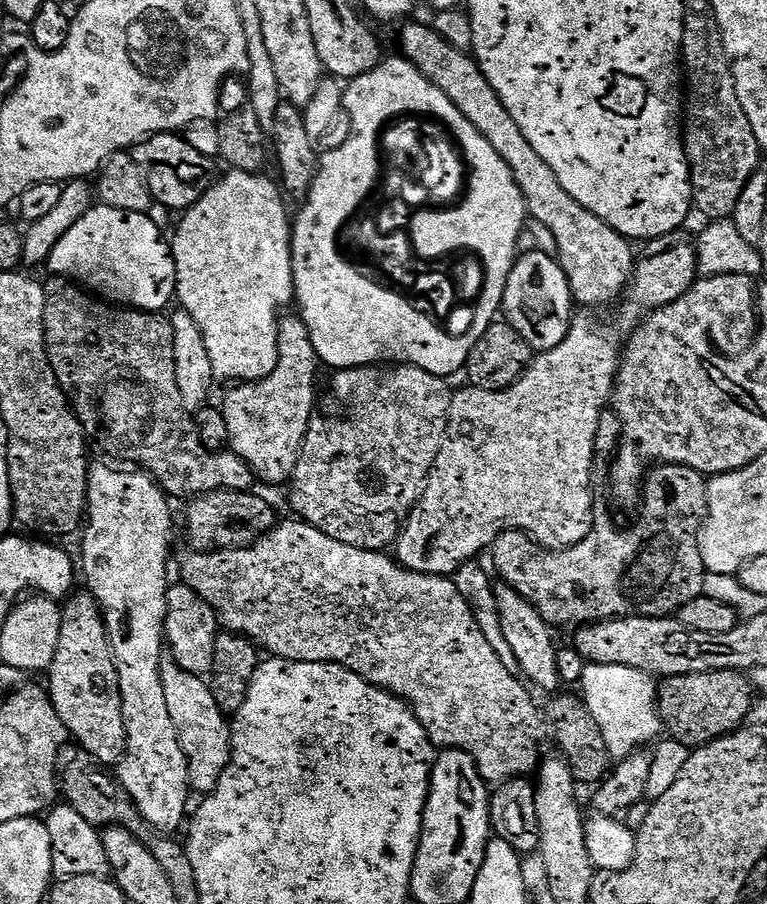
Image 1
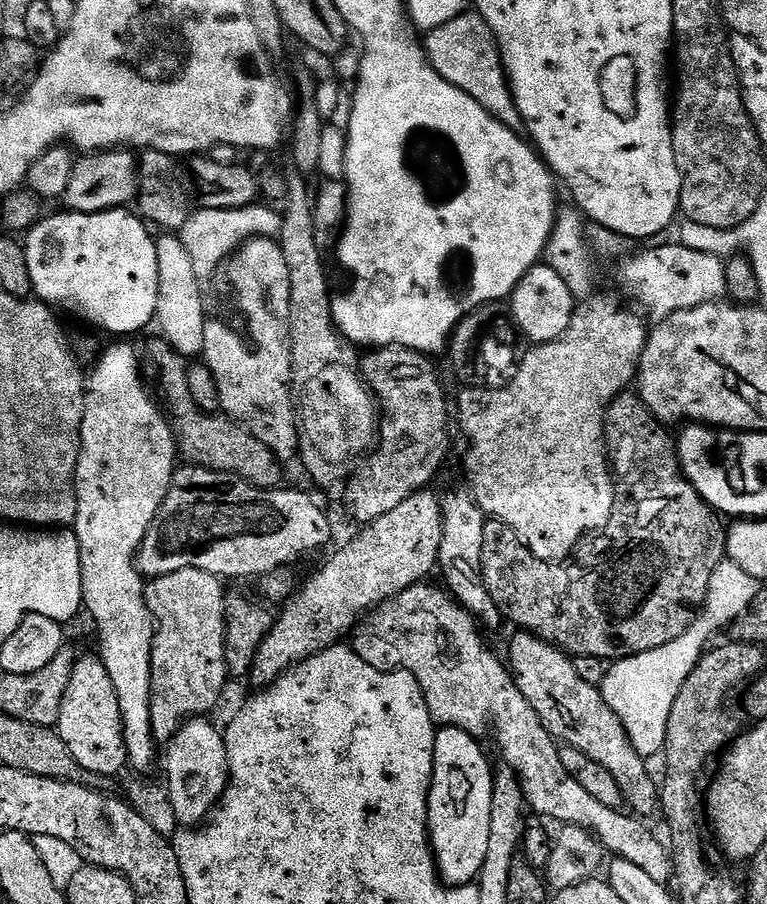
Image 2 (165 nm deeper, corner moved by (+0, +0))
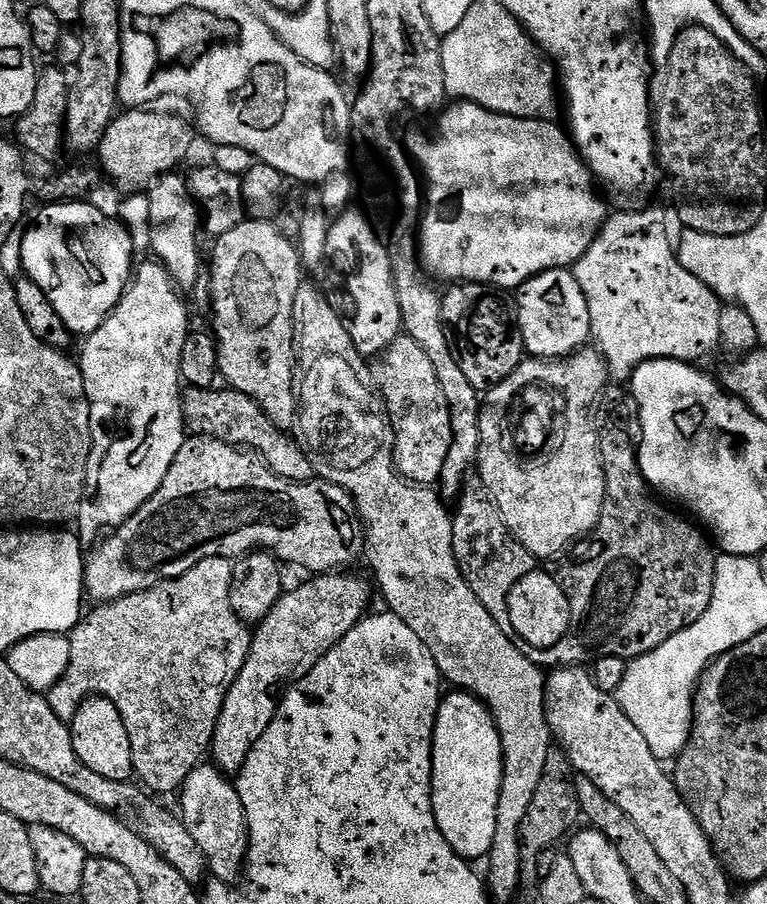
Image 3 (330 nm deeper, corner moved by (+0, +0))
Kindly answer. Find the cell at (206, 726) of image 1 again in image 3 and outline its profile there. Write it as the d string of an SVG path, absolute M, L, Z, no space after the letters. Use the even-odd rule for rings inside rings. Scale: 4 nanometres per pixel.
M202 762L186 778L178 793L180 809L178 815L186 830L202 850L206 868L221 880L221 885L232 886L241 879L248 854L248 823L235 783L215 764Z

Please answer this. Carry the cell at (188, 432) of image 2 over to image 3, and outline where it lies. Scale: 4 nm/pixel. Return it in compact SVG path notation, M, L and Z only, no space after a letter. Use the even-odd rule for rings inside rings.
M227 386L215 388L185 387L182 392L184 405L184 423L187 431L201 436L211 436L227 444L234 444L237 448L251 450L261 457L274 474L295 484L306 484L313 479L312 463L308 461L308 454L299 443L291 439L289 433L284 432L246 394L236 392Z

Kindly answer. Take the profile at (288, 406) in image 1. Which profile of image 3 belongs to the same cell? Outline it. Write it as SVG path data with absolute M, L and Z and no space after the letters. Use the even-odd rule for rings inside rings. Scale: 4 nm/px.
M245 218L230 234L222 234L212 252L212 276L210 275L210 300L216 304L216 349L220 363L220 376L227 387L246 394L258 402L258 406L286 433L298 424L296 403L296 358L292 354L292 319L294 318L294 294L302 283L302 265L297 245L278 234L275 223L267 220Z

